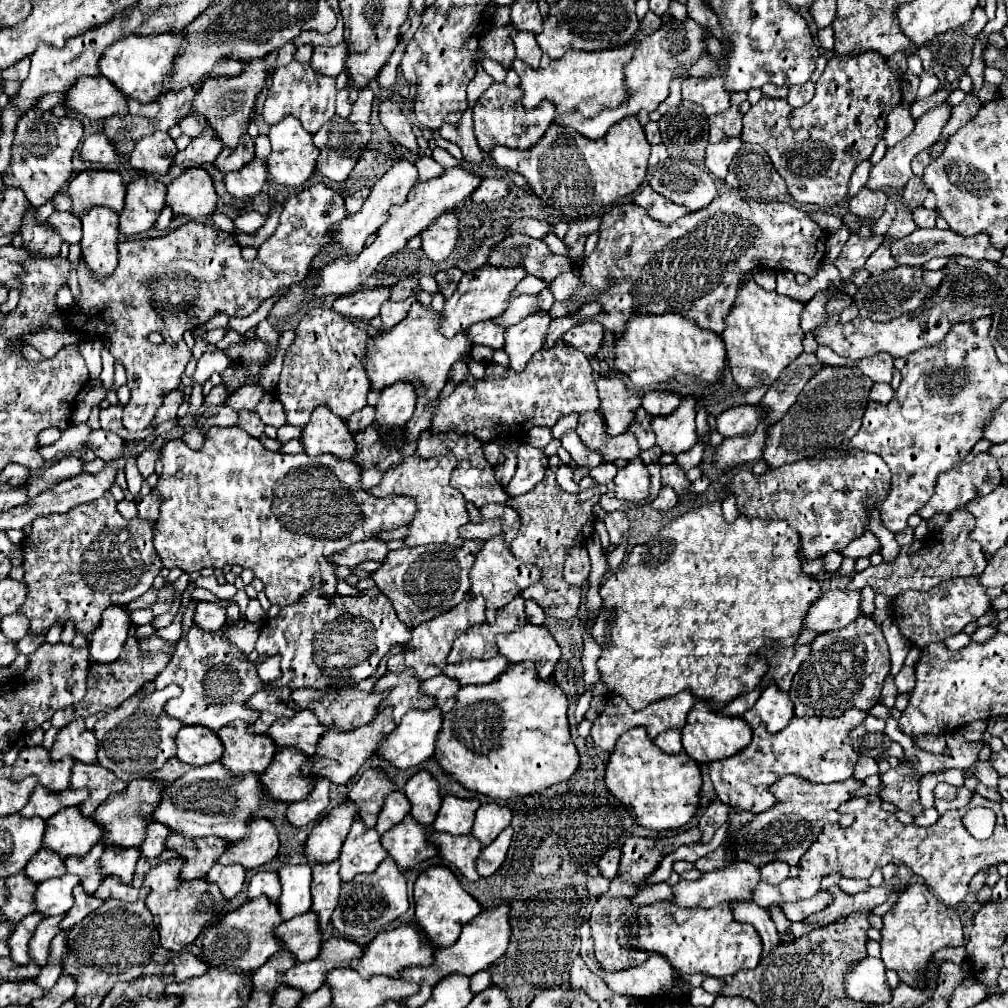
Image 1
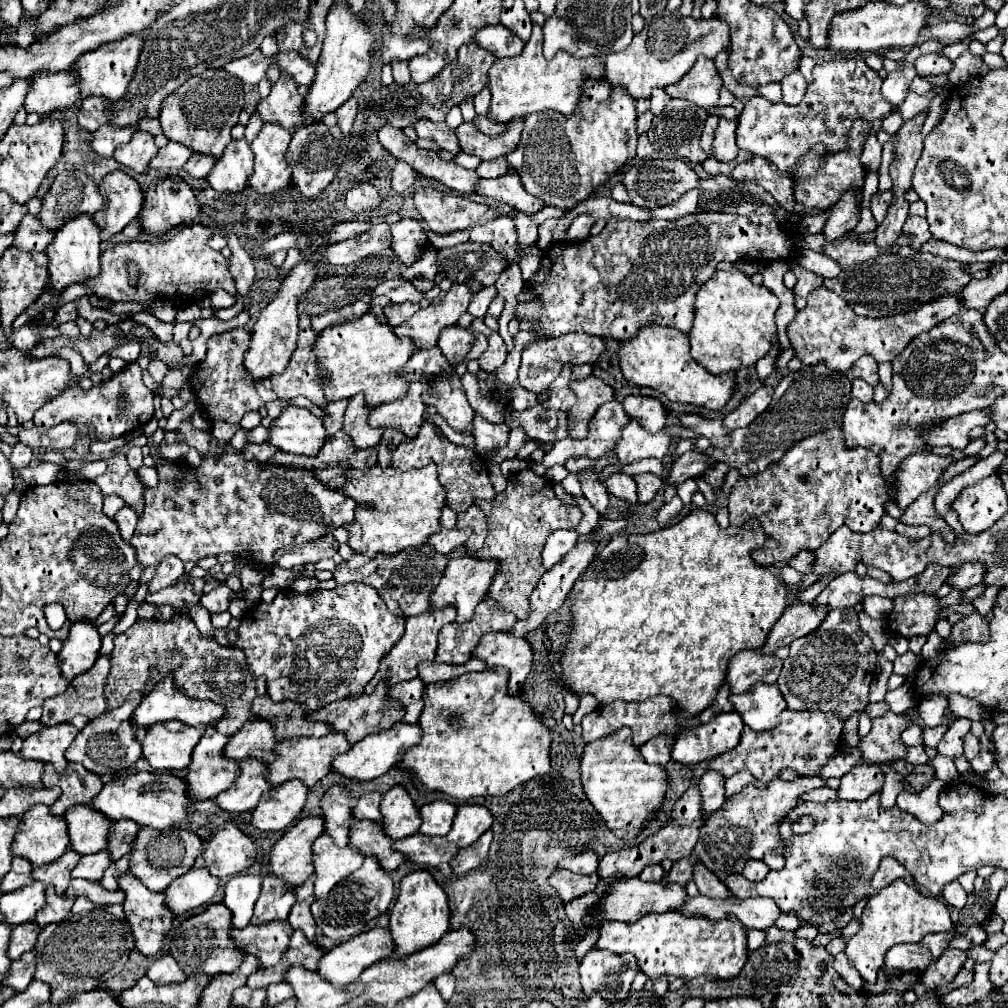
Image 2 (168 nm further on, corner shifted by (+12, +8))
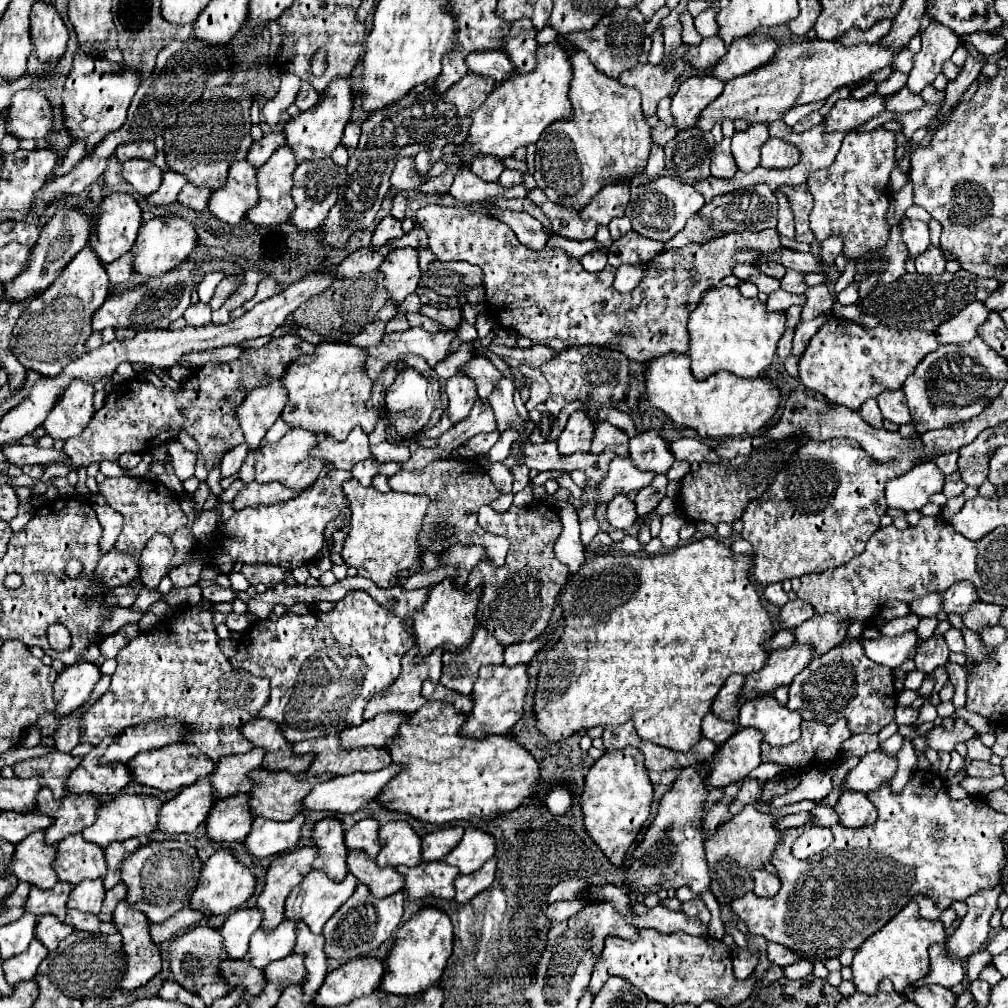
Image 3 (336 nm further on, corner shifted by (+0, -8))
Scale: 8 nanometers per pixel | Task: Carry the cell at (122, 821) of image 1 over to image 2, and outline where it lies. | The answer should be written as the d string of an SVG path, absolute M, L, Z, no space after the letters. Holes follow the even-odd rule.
M78 804L68 808L62 818L68 826L70 850L78 852L80 856L106 850L108 828L112 822L104 818L104 814L96 812L88 804Z

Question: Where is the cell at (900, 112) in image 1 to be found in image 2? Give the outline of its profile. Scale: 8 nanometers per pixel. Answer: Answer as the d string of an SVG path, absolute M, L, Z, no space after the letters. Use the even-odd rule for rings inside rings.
M904 60L898 70L888 74L888 78L882 84L882 94L890 100L892 106L900 106L904 102L906 94L910 92L910 82L914 80L914 76L916 76L916 68L904 66Z

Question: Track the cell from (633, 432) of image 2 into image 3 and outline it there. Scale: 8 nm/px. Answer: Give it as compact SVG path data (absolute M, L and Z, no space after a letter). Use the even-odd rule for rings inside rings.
M616 456L610 462L610 470L598 488L586 484L582 502L592 500L598 504L610 504L616 494L628 494L630 490L640 490L654 480L654 472L640 472L630 456Z

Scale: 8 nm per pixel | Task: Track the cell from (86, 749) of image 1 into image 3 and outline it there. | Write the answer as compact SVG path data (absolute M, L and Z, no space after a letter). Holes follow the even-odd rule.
M48 752L44 756L36 756L30 760L22 760L14 766L14 772L18 778L32 778L40 776L40 784L50 788L54 798L60 800L68 794L66 790L66 780L70 772L80 764L80 756L64 754L64 752Z

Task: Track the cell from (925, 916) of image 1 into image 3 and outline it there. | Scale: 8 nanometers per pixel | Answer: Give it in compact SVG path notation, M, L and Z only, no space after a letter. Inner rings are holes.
M912 900L908 902L880 932L872 934L856 952L852 962L854 984L864 994L876 994L880 980L890 978L894 982L896 992L906 992L906 988L928 974L928 960L926 952L936 942L946 942L948 934L942 922L932 922L920 916L918 904Z

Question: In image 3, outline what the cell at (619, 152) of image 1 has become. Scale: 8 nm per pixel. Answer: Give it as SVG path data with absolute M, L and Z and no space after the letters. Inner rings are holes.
M572 52L570 64L574 74L570 82L574 116L550 124L548 132L536 142L534 180L552 202L584 210L604 186L630 180L644 172L652 136L640 108L640 92L598 72L584 52Z

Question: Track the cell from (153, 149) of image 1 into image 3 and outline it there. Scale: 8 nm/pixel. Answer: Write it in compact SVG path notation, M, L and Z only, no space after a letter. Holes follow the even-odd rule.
M128 160L122 164L122 176L140 192L142 196L150 196L158 190L162 182L162 170L148 160Z

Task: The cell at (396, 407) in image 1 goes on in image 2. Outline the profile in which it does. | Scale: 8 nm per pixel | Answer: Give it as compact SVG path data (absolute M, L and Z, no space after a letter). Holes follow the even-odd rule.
M352 396L342 422L342 432L352 438L354 448L370 448L376 446L382 438L382 428L370 428L368 426L368 412L370 408L364 408L364 396Z

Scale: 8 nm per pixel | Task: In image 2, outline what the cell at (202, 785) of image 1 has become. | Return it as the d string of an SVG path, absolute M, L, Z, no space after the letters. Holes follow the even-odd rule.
M136 772L118 776L104 784L100 794L92 800L92 806L102 812L108 820L132 820L140 826L152 826L156 830L170 828L178 822L186 822L186 808L188 798L184 796L184 780L178 776L172 776L168 772L152 774L152 772Z

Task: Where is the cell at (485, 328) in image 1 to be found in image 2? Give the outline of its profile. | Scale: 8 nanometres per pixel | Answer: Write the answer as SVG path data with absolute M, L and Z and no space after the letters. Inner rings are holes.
M456 324L452 328L444 328L438 340L438 348L442 350L452 370L468 356L472 344L474 344L474 336L466 328L460 328Z

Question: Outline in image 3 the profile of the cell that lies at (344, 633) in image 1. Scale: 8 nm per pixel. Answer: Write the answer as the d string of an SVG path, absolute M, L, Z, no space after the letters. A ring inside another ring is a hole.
M354 590L348 592L332 612L316 610L304 616L286 612L276 622L254 622L238 640L238 652L234 658L230 658L230 662L234 668L250 670L252 674L272 682L268 706L264 706L258 716L278 722L280 730L290 742L300 742L308 738L340 734L344 728L360 726L364 722L362 712L368 700L372 700L376 692L386 692L392 686L392 680L400 676L402 656L414 648L414 644L416 640L412 640L410 624L404 624L402 618L384 610L366 592Z

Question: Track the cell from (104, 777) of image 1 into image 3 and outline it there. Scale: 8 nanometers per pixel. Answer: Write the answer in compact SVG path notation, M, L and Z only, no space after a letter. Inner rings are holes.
M42 788L36 798L36 810L52 816L56 822L46 830L46 842L58 844L68 834L82 832L86 826L96 822L96 812L100 808L100 800L92 794L80 796L64 796L62 800L54 800L48 788Z

